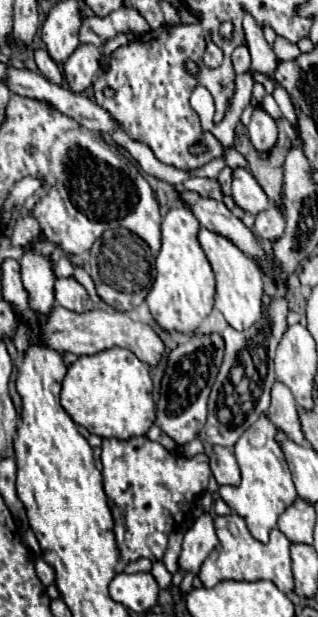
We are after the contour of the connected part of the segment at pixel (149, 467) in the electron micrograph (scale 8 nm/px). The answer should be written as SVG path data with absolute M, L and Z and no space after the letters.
M134 436L130 440L106 438L102 442L102 474L108 474L104 476L104 488L112 506L120 556L130 564L138 558L150 558L152 562L162 560L168 534L182 520L182 512L186 510L184 504L206 490L210 466L206 454L186 458L168 452L162 444L146 436Z

